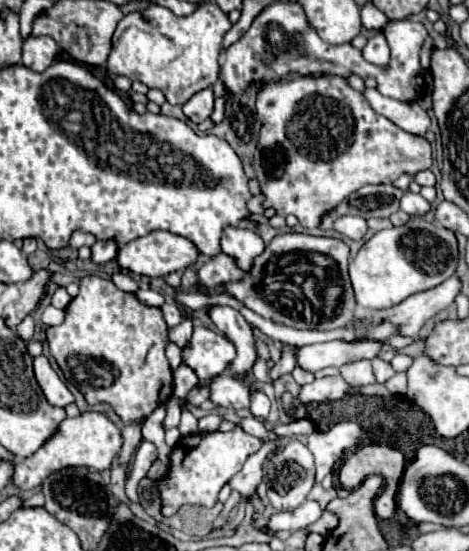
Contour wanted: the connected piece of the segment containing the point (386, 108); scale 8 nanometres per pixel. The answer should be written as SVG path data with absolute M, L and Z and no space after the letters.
M364 88L362 94L380 116L392 120L406 132L424 136L426 130L430 128L430 118L426 110L418 106L418 102L400 102L394 98L386 98L376 88Z

